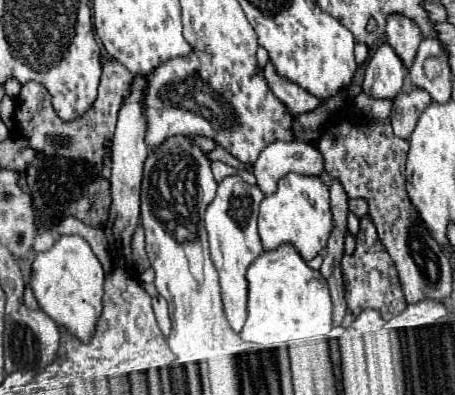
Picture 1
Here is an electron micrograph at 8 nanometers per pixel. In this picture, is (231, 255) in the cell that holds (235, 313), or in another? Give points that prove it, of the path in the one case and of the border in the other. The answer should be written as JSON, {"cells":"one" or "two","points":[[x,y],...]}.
{"cells":"one","points":[[239,284]]}

